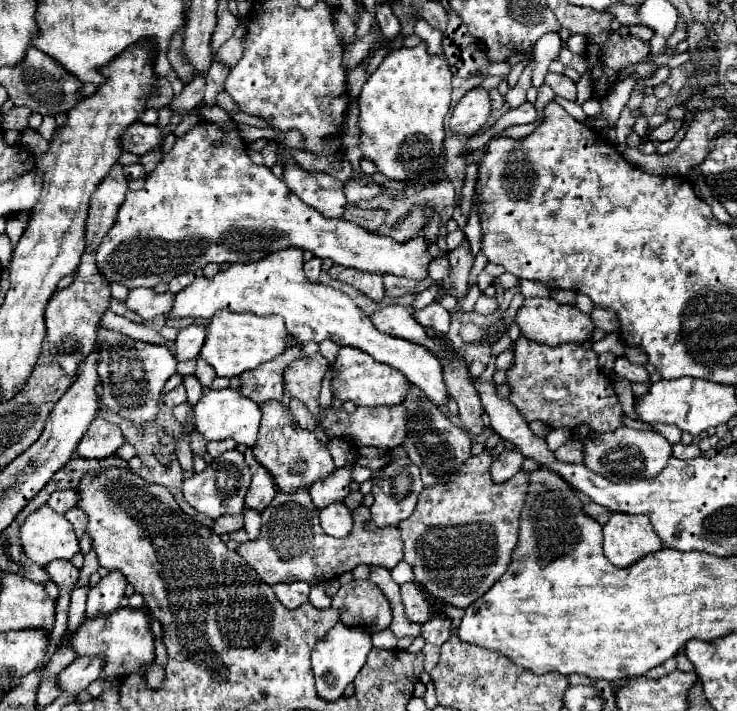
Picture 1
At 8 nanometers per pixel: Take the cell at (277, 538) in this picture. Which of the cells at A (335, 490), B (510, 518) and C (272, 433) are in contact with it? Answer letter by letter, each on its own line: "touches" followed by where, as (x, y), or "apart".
A: touches (313, 502)
B: touches (402, 541)
C: touches (291, 492)

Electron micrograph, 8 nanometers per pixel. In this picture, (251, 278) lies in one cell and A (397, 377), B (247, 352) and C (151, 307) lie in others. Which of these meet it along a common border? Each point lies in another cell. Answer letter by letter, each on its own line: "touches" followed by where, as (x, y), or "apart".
A: touches (379, 361)
B: touches (257, 315)
C: touches (172, 305)

